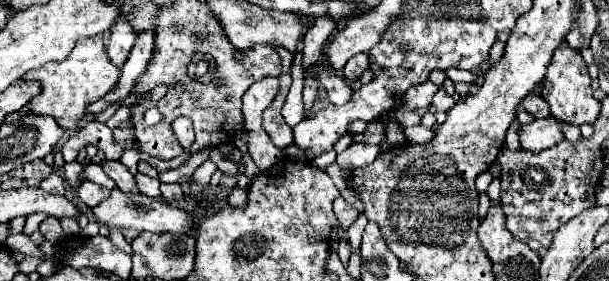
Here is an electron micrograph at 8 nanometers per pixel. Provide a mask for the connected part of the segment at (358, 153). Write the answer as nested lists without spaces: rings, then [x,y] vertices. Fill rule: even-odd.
[[[353,143],[351,147],[347,147],[343,153],[337,155],[337,165],[341,169],[359,169],[367,163],[373,163],[375,157],[379,155],[379,145],[361,145],[361,143]]]

